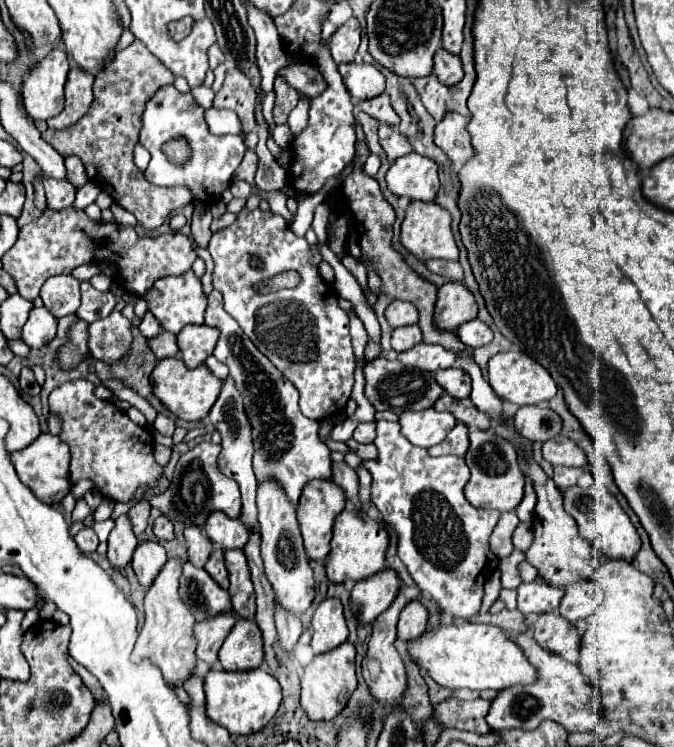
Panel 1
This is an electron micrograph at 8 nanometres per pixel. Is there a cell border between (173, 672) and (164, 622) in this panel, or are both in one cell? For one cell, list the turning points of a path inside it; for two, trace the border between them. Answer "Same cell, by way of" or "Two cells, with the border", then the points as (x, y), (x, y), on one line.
Same cell, by way of (165, 632)

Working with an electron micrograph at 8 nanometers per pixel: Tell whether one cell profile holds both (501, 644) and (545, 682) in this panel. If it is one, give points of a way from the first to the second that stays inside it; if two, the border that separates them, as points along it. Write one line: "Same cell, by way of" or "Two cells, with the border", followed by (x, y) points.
Two cells, with the border (491, 702), (496, 698), (498, 692), (510, 688), (510, 686), (533, 684), (536, 681), (536, 669), (526, 660), (525, 654), (516, 646), (510, 634)

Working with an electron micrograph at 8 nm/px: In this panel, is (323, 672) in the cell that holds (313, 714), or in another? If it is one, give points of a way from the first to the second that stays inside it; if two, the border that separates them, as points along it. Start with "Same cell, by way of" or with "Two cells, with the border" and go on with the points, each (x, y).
Same cell, by way of (318, 693)

